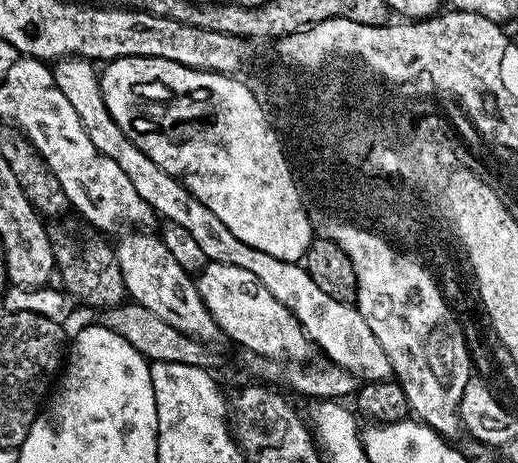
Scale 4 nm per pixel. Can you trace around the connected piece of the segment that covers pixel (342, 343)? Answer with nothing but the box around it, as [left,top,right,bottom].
[54,57,393,381]

